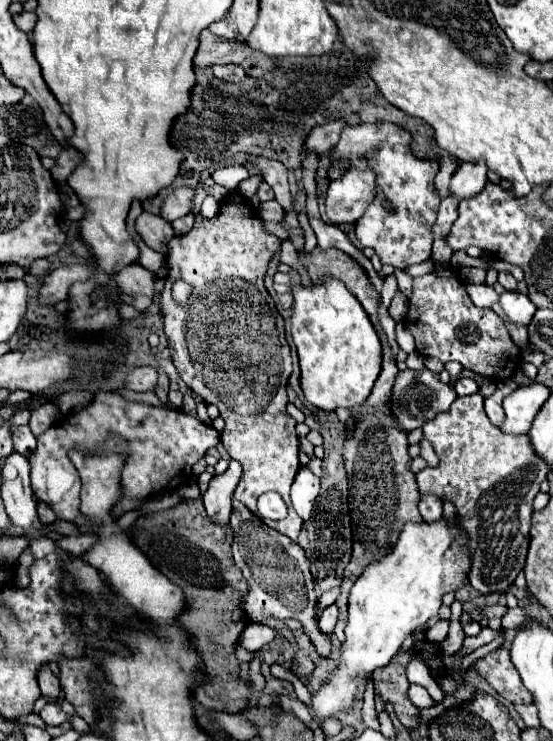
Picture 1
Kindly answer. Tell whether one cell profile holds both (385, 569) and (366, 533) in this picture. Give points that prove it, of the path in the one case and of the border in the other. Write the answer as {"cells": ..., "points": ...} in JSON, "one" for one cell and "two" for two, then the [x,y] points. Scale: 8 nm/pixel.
{"cells":"two","points":[[359,578],[366,571],[366,568],[370,567],[370,564],[390,555],[400,537]]}

